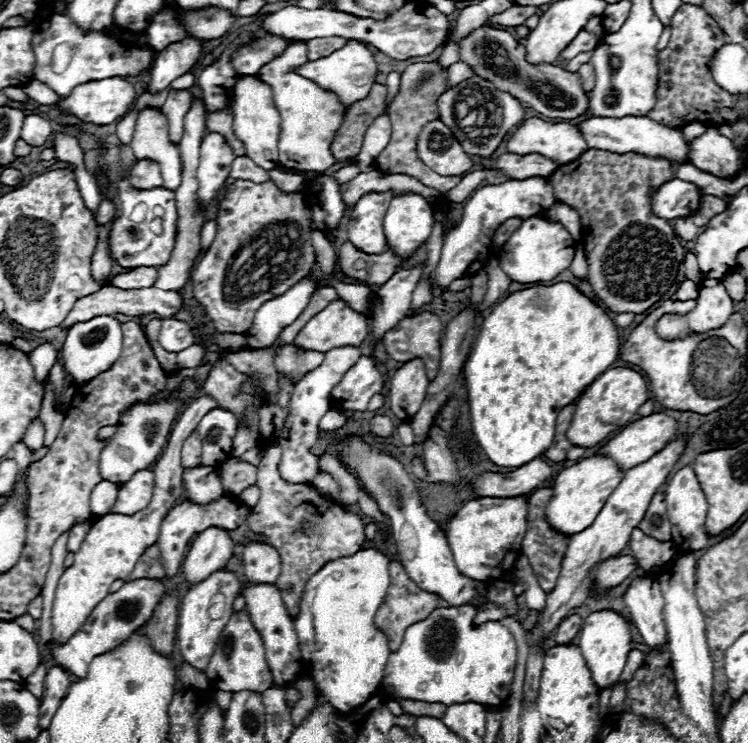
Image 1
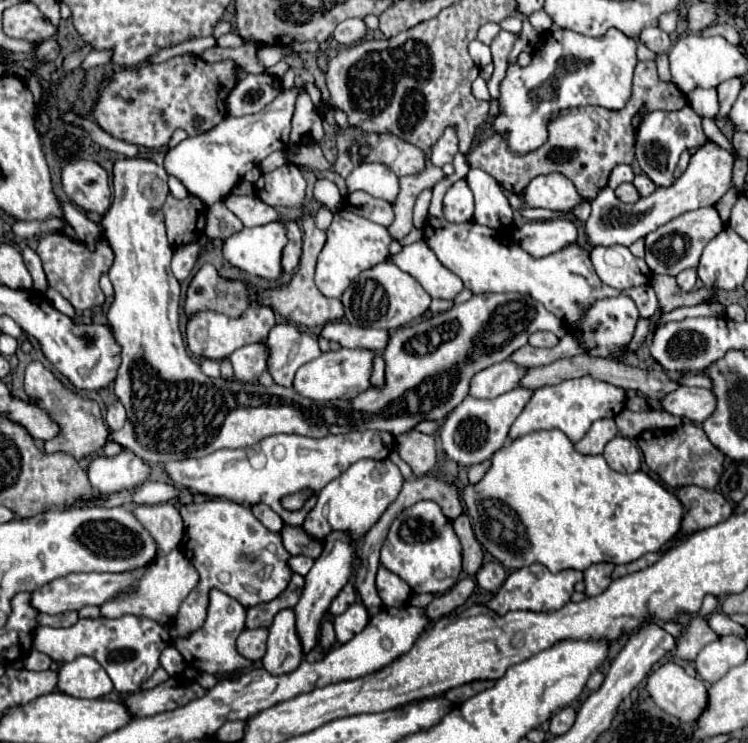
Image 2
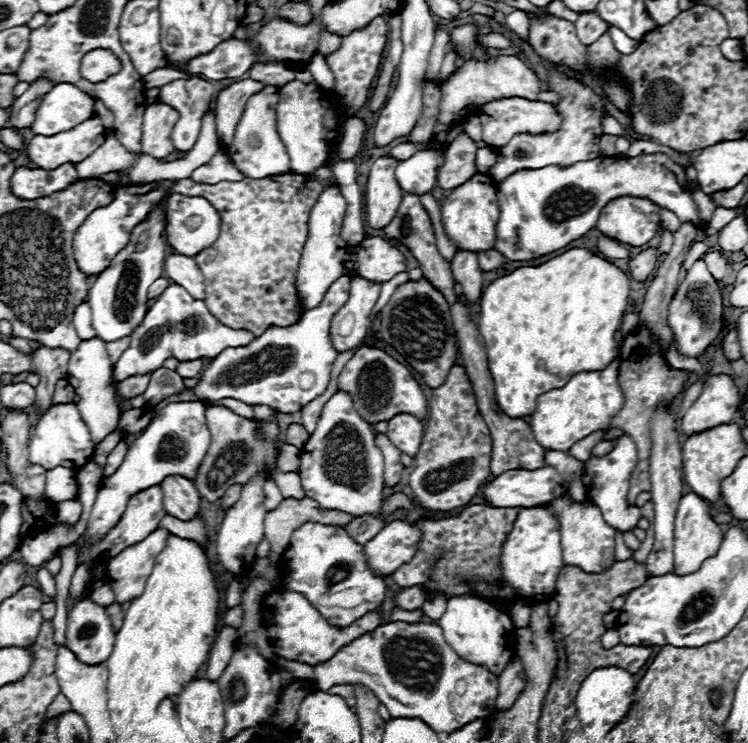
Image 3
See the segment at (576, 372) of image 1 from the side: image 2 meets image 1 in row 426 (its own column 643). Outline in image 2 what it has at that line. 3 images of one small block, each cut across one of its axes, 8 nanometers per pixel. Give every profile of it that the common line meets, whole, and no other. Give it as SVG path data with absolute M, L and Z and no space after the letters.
M536 430L530 432L526 436L514 438L508 444L504 444L492 458L490 458L490 468L486 470L484 478L478 484L466 484L460 492L460 498L464 502L464 506L468 508L468 516L472 520L472 530L476 540L482 544L482 548L486 552L490 552L496 560L500 560L506 568L518 570L524 566L530 566L534 562L540 562L544 566L548 566L550 572L560 572L566 568L574 568L574 570L586 570L592 564L598 562L612 562L612 564L628 564L632 560L638 560L640 556L648 554L648 552L656 552L660 550L672 536L678 534L680 530L680 522L684 518L684 508L680 504L680 500L668 492L662 484L654 482L646 472L638 470L634 474L620 474L616 470L612 470L606 460L602 456L584 456L580 452L574 450L574 444L568 440L568 436L562 430Z

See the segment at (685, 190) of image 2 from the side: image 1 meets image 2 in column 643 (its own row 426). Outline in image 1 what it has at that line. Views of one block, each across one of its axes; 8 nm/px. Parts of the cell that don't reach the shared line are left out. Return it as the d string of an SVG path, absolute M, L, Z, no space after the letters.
M222 408L210 410L198 422L204 466L218 466L230 458L236 428L238 428L236 416L230 410L222 410Z

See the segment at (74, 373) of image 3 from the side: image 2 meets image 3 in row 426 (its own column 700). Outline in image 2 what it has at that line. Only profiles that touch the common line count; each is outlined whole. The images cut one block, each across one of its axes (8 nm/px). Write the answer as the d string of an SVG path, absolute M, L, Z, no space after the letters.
M696 88L694 92L690 92L688 96L688 104L700 114L700 116L708 116L714 118L718 114L718 92L716 88Z

